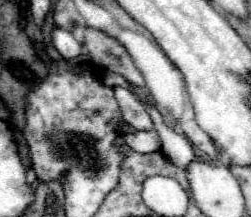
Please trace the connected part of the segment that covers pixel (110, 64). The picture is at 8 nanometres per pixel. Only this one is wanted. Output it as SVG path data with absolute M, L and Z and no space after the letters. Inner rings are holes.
M87 28L83 46L85 46L87 56L93 60L93 64L97 64L113 74L121 74L123 78L127 78L135 86L145 86L141 72L133 66L131 56L115 38L109 38L101 30Z

